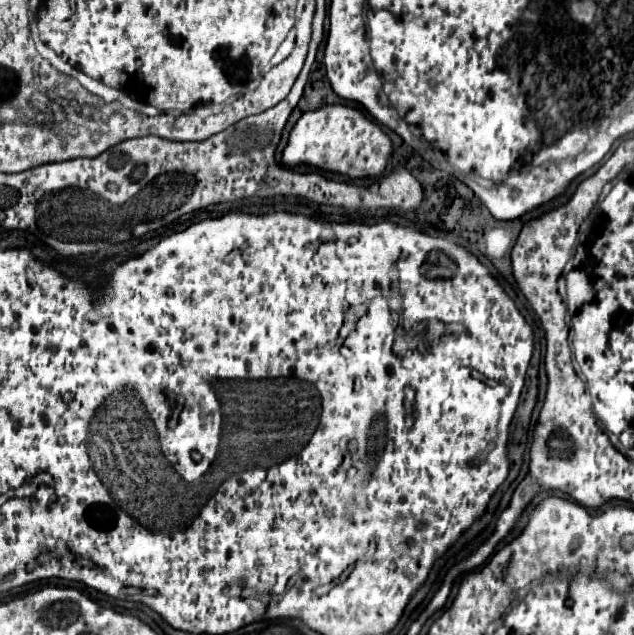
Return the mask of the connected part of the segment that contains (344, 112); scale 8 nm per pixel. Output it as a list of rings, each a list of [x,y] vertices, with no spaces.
[[[325,105],[317,111],[303,113],[289,135],[281,163],[287,167],[311,165],[333,171],[349,179],[381,175],[391,157],[391,139],[369,121],[361,111],[347,105]]]

